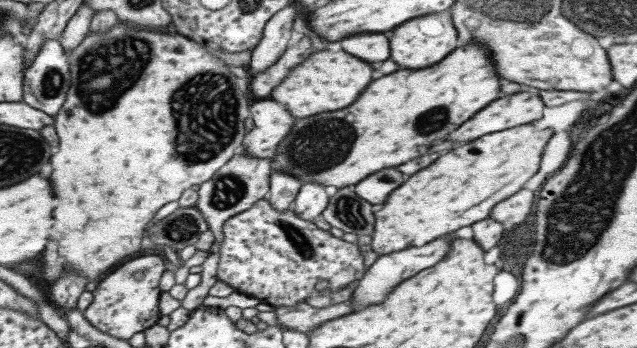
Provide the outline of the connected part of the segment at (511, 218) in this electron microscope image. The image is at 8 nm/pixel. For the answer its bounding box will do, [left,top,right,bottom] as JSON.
[489,188,533,225]

